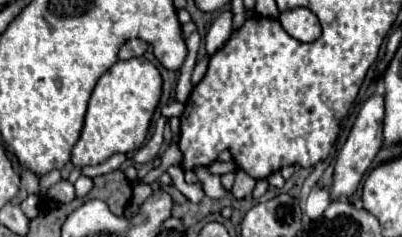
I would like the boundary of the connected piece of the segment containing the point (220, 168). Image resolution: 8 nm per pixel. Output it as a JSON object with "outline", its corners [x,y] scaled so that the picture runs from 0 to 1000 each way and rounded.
{"outline":[[[580,675],[567,684],[535,679],[517,705],[522,730],[530,730],[535,738],[545,734],[545,743],[560,730],[585,726],[587,713],[590,700]]]}

